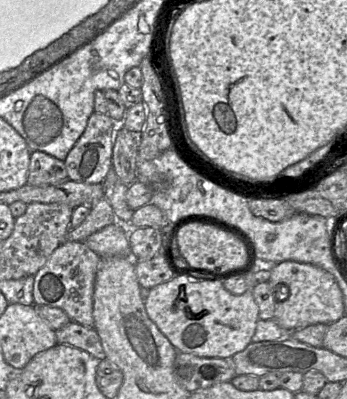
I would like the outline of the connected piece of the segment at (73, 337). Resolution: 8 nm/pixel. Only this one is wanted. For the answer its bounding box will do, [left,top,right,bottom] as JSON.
[55,321,106,361]

